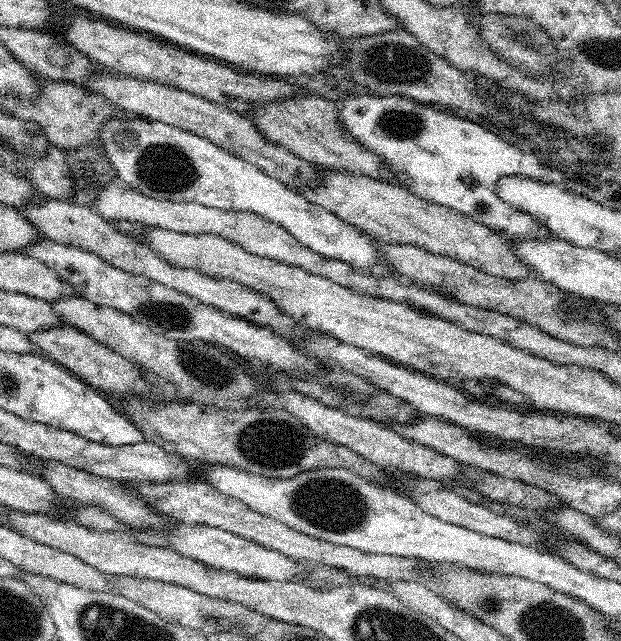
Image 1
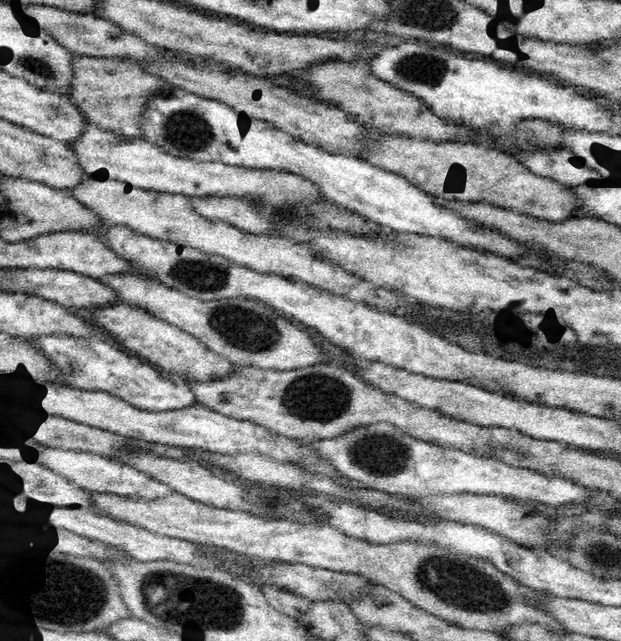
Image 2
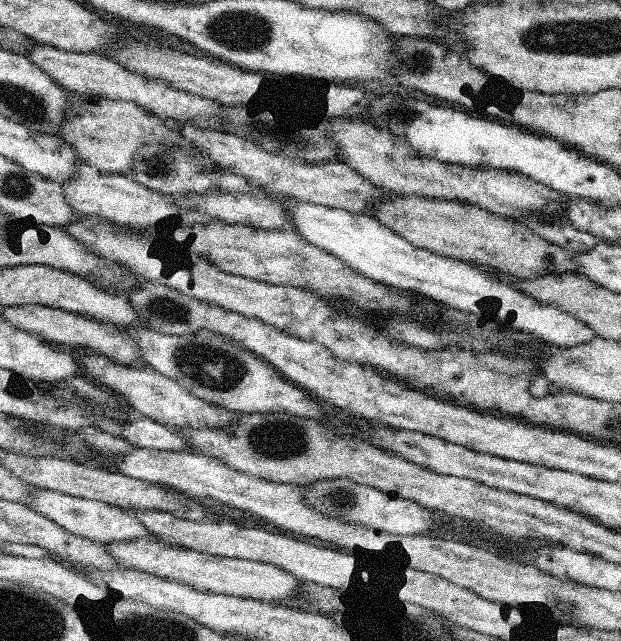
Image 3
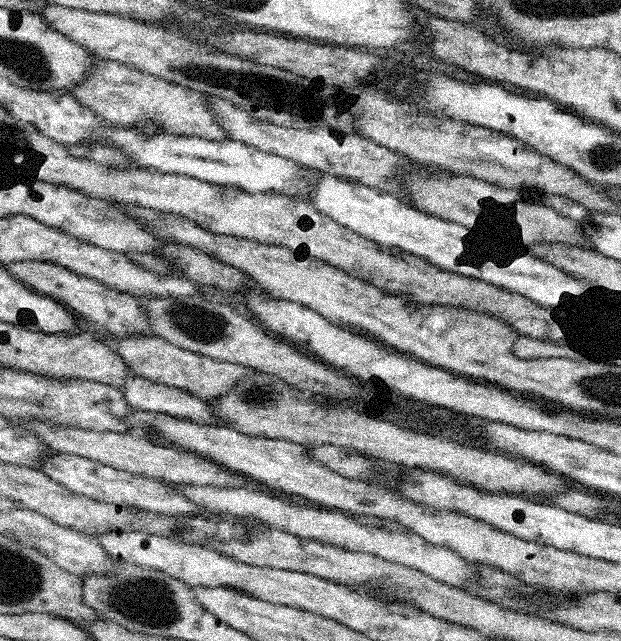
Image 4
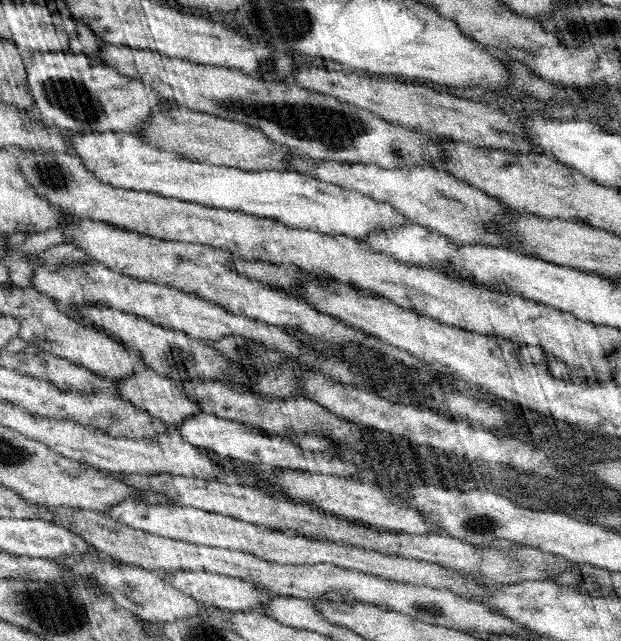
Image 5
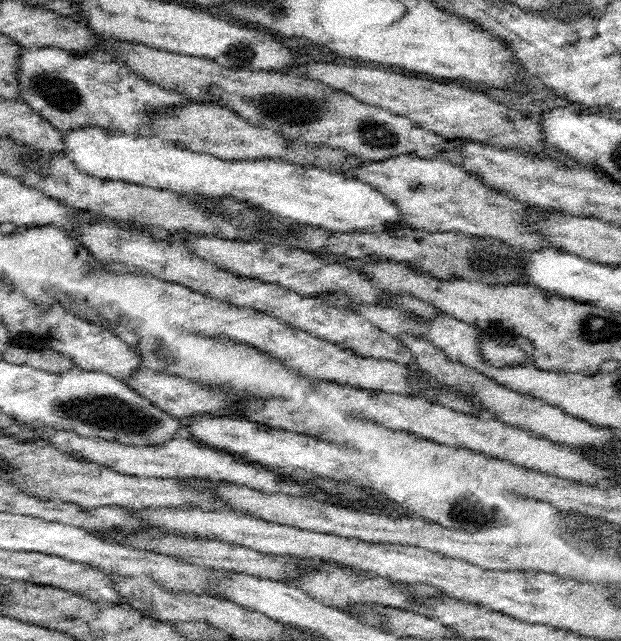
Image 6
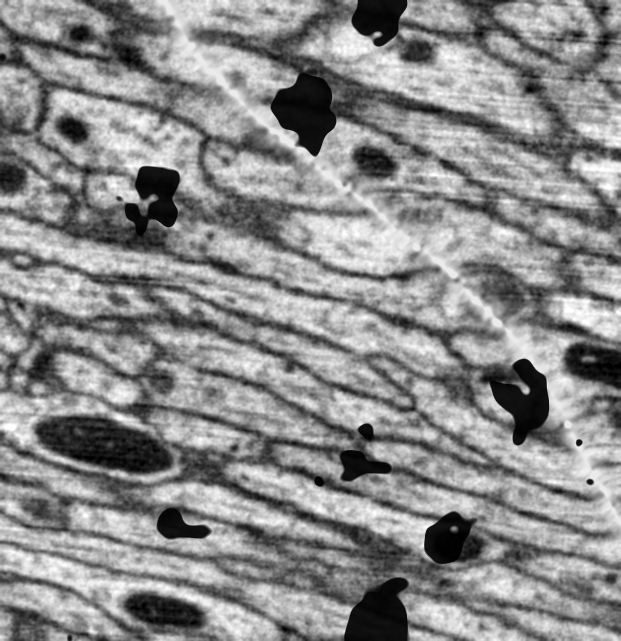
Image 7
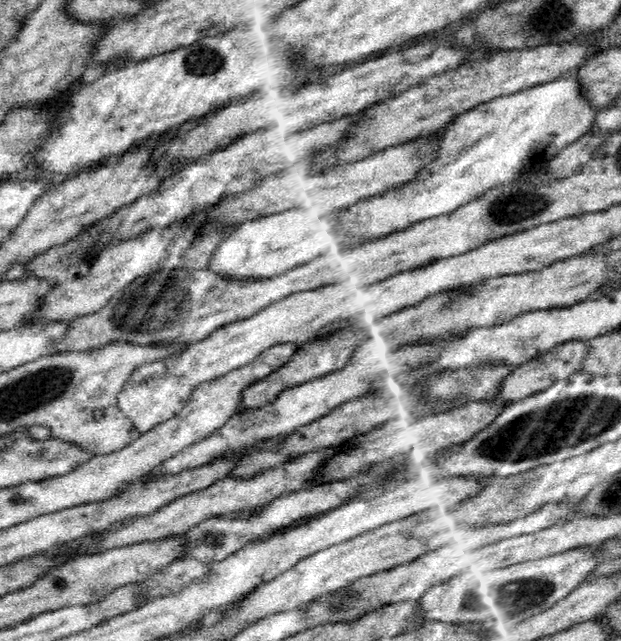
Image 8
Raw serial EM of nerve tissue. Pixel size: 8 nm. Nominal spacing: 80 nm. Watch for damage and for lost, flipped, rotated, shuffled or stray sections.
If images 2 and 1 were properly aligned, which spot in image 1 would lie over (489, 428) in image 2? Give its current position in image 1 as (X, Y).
(444, 489)

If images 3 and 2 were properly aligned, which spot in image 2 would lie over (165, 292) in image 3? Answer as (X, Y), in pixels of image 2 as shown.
(199, 257)

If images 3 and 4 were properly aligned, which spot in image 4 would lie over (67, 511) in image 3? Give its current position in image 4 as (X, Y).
(47, 462)

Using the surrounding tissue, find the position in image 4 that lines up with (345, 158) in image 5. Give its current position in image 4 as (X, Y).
(304, 130)

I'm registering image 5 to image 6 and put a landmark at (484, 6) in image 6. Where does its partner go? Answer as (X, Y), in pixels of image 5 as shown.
(512, 24)

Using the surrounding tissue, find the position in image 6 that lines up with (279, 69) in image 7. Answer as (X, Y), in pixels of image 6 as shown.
(284, 45)

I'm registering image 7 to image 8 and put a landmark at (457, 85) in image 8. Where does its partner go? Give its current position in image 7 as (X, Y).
(185, 96)

